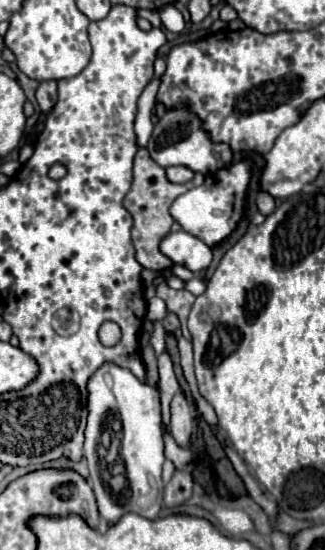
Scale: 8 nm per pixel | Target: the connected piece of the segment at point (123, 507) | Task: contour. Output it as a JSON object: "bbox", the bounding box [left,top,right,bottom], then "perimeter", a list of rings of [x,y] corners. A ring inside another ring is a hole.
{"bbox":[83,361,165,525],"perimeter":[[[105,361],[87,381],[87,391],[89,415],[83,455],[89,463],[89,483],[95,491],[99,513],[109,525],[117,523],[125,513],[157,519],[163,501],[161,467],[165,461],[157,387],[139,381],[125,367]]]}

